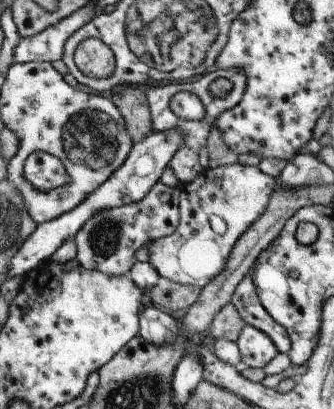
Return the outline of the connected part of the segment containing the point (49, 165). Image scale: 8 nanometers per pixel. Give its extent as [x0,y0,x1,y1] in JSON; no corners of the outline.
[24,152,68,191]

